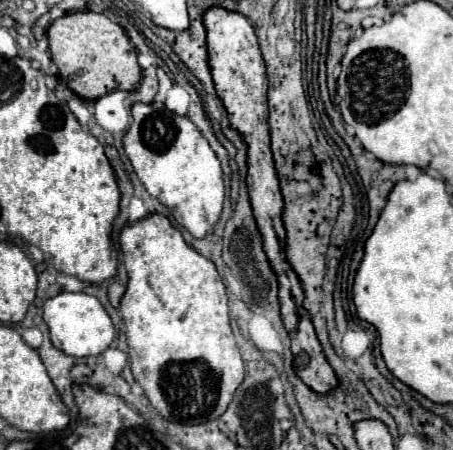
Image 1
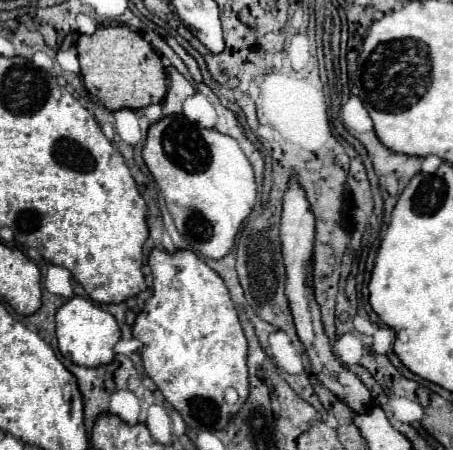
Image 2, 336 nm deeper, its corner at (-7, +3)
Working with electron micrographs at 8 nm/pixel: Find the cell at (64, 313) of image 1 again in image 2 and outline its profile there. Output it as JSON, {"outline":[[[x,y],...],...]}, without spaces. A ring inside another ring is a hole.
{"outline":[[[74,296],[56,312],[56,336],[58,336],[58,350],[62,356],[68,356],[78,366],[92,368],[112,362],[114,344],[120,340],[120,328],[110,312],[102,310],[88,298]]]}

